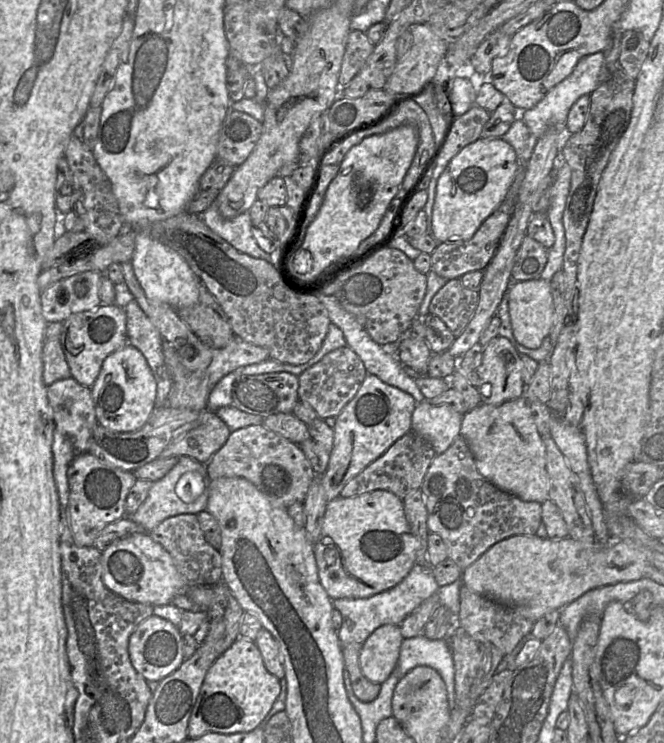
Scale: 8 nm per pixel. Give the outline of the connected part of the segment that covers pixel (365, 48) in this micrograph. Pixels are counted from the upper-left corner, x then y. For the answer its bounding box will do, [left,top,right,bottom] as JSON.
[338,30,374,89]

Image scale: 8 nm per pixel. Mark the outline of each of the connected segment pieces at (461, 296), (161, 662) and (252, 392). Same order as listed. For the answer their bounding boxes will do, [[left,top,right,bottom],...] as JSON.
[[429,278,478,337],[128,615,184,682],[232,371,299,418]]

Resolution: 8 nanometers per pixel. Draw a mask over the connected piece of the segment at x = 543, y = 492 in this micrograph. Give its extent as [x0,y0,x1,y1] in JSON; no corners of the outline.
[460,397,550,504]

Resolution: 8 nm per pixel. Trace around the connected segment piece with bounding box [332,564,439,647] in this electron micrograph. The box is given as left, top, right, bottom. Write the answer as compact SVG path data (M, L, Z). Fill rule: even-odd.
M415 564L408 575L395 587L369 598L351 599L339 598L332 600L333 608L338 610L342 617L342 626L338 631L338 637L342 647L357 642L364 644L366 639L380 626L386 624L400 625L424 600L435 594L437 584L431 566Z

